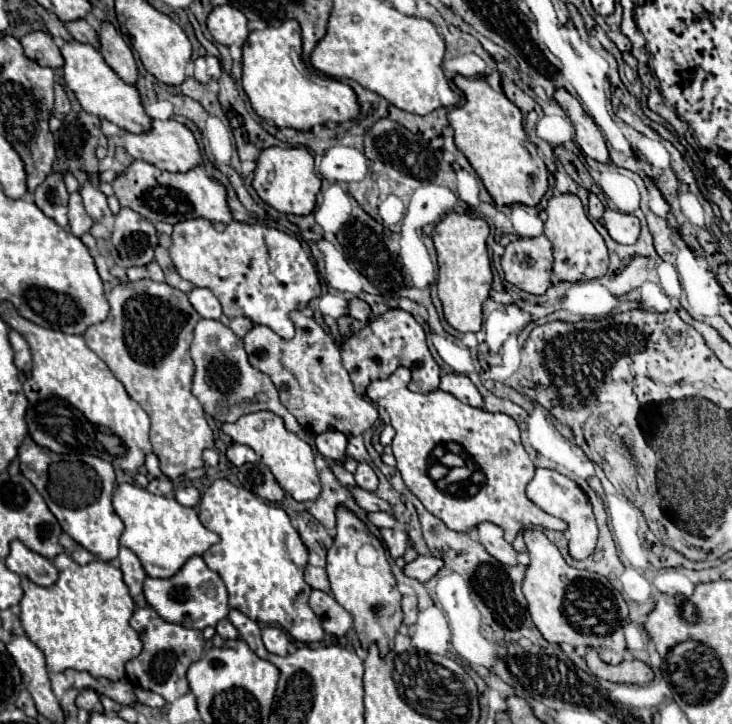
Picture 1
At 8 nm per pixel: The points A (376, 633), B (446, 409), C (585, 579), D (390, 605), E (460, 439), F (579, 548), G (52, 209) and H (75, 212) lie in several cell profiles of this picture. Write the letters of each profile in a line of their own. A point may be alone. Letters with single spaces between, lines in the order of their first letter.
A D
B E
C
F
G
H

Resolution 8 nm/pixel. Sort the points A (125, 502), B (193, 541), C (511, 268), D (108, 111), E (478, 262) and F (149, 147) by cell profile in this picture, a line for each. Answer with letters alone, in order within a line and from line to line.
A B
C
D
E
F

